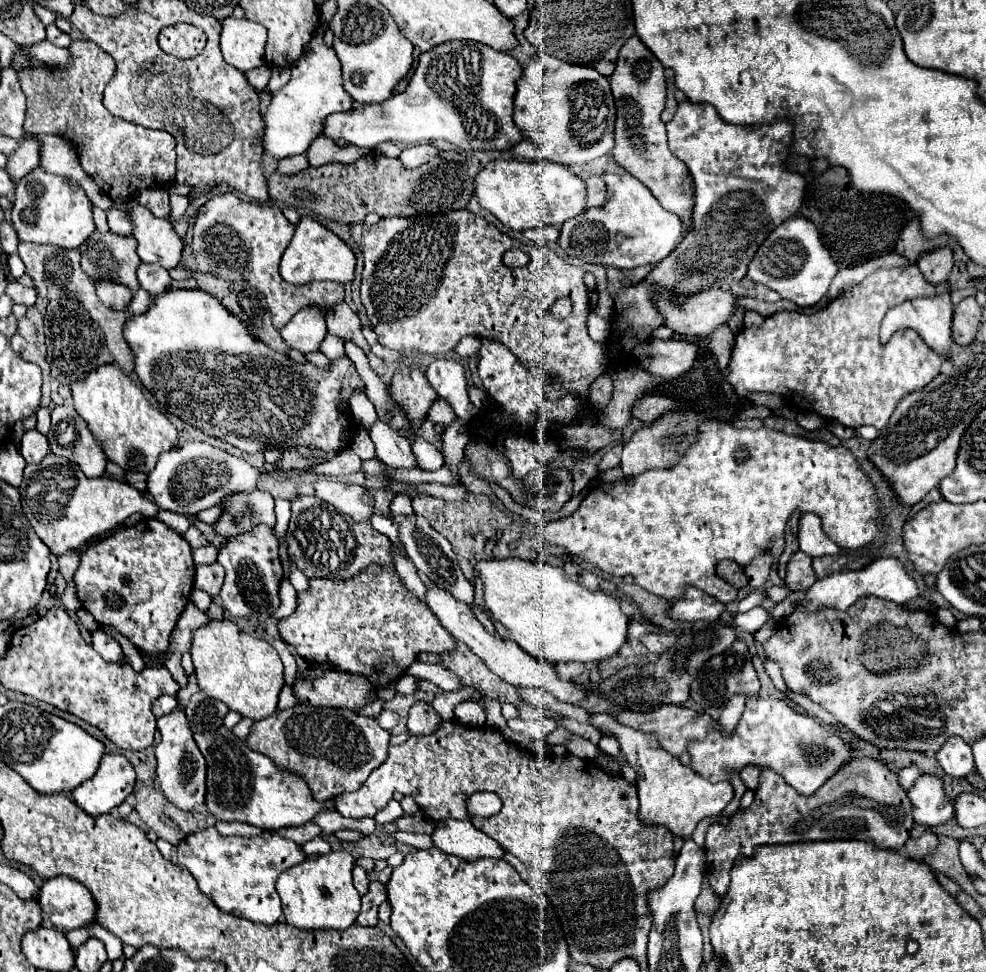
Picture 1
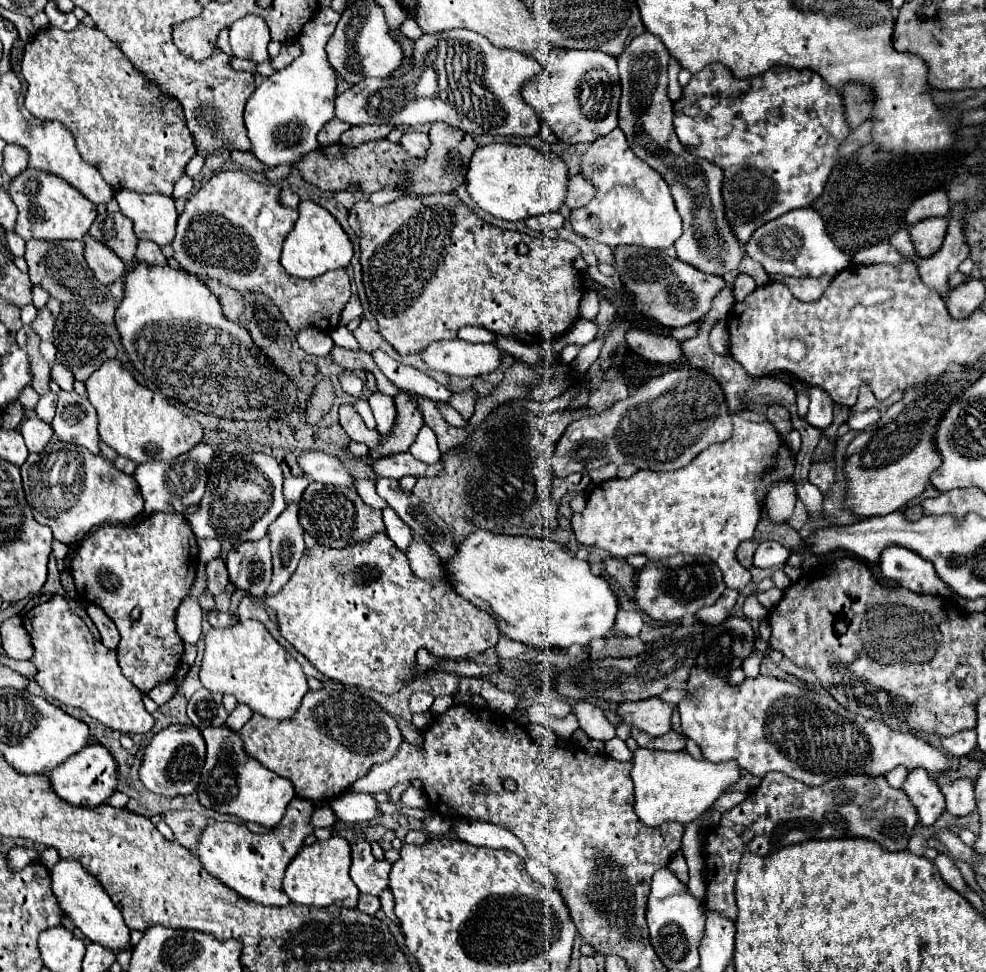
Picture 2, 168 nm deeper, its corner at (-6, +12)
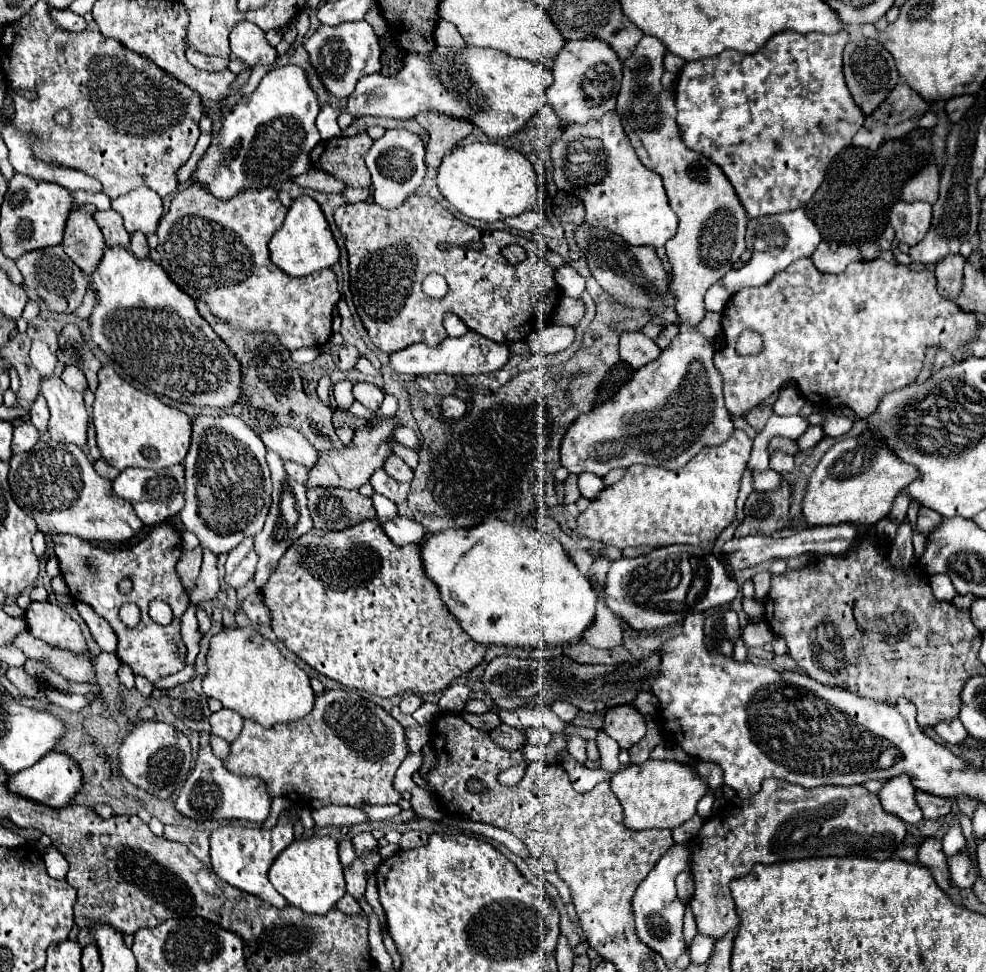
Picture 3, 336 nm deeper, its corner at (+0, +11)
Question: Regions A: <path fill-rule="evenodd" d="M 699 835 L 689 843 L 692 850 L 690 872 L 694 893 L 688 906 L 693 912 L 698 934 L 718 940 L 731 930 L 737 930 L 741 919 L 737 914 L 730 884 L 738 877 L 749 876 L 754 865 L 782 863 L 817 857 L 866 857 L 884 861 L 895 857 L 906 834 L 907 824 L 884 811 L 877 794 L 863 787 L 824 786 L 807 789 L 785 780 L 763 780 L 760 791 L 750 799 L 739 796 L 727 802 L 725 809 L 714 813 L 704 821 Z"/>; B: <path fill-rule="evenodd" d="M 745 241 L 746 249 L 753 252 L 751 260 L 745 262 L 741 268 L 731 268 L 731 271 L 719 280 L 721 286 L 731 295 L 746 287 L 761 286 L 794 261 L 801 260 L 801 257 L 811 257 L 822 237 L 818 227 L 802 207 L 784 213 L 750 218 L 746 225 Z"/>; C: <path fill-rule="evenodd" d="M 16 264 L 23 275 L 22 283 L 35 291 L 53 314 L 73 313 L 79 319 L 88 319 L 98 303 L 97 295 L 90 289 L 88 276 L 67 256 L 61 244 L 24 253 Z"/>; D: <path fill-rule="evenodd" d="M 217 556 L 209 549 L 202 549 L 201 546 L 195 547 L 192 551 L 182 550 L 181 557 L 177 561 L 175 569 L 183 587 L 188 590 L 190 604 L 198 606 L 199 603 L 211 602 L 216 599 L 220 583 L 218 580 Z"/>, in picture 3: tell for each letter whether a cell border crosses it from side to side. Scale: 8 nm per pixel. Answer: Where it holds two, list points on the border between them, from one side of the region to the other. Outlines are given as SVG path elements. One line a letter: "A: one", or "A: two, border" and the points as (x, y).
A: one
B: one
C: two, border (89, 288), (84, 292), (82, 300), (73, 312)
D: two, border (203, 550), (200, 570), (195, 583), (188, 590)

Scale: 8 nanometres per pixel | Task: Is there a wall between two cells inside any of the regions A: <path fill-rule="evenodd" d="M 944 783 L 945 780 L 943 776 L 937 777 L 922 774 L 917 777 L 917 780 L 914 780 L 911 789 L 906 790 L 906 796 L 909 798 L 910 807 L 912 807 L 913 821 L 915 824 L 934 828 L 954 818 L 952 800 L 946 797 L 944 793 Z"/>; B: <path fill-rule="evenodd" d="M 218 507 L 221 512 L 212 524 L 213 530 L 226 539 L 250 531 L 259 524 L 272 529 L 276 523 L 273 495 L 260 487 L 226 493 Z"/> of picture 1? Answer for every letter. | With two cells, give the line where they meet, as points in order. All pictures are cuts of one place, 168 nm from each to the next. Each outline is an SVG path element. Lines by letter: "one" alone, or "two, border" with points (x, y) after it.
A: one
B: one

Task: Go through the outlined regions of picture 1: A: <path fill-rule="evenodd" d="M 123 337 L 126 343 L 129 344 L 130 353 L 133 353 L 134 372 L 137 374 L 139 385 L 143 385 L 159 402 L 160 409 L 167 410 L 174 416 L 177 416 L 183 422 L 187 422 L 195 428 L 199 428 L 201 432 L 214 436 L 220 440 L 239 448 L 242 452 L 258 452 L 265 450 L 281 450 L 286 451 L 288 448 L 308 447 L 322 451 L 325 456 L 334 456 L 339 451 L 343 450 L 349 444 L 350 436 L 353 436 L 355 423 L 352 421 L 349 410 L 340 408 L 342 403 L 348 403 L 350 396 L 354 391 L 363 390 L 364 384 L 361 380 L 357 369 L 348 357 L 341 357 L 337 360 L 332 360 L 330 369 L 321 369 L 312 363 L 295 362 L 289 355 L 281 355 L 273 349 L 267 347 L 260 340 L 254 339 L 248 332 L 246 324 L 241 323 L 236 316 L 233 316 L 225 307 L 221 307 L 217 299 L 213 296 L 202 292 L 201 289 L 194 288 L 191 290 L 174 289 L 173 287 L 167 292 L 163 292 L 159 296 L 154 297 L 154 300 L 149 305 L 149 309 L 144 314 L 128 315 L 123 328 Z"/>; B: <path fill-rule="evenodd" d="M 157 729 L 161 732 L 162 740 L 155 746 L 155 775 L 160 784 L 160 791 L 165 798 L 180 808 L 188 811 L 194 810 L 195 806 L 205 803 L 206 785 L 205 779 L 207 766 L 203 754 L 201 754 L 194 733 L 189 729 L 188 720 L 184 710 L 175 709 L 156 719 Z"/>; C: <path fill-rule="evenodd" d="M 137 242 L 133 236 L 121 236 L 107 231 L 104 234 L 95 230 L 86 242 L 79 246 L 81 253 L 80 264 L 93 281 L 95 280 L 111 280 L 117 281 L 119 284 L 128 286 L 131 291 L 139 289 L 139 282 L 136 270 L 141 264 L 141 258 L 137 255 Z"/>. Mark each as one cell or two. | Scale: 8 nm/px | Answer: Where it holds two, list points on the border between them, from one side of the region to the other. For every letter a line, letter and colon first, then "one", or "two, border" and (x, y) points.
A: one
B: one
C: one

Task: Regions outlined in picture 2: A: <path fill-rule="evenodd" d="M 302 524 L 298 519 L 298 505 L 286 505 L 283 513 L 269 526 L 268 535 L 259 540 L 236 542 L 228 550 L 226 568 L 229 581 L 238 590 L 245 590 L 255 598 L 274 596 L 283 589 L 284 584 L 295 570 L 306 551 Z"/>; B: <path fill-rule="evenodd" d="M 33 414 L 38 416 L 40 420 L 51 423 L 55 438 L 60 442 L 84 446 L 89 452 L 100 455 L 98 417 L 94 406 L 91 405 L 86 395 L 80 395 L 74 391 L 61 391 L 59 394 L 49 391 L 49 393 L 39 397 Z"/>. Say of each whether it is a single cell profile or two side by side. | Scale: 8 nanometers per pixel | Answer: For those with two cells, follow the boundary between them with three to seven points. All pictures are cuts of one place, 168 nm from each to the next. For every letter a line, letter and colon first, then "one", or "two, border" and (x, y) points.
A: two, border (268, 535), (272, 571), (271, 580), (265, 590), (266, 596)
B: two, border (58, 394), (54, 416), (50, 422)

